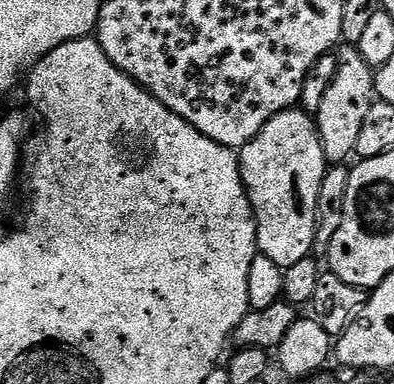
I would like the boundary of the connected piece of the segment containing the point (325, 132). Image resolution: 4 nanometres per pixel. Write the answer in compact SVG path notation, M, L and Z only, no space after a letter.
M356 47L342 48L337 57L335 79L327 87L323 95L323 103L319 103L315 114L326 162L345 163L350 160L349 156L352 158L356 154L359 131L363 131L363 123L374 103L376 92L375 70L367 63L367 59Z

